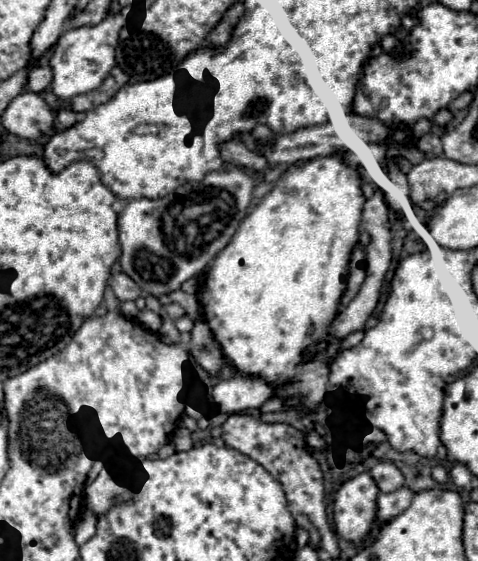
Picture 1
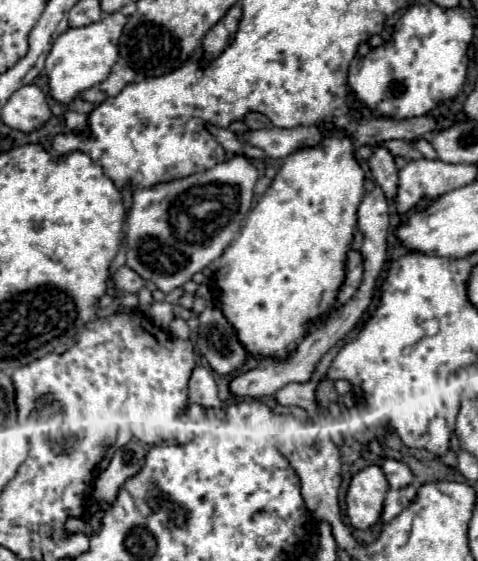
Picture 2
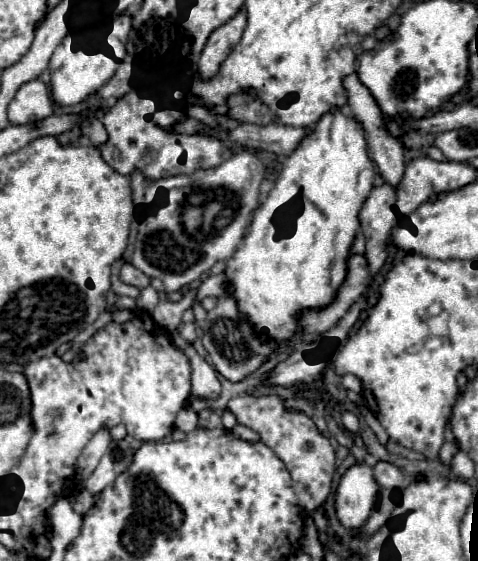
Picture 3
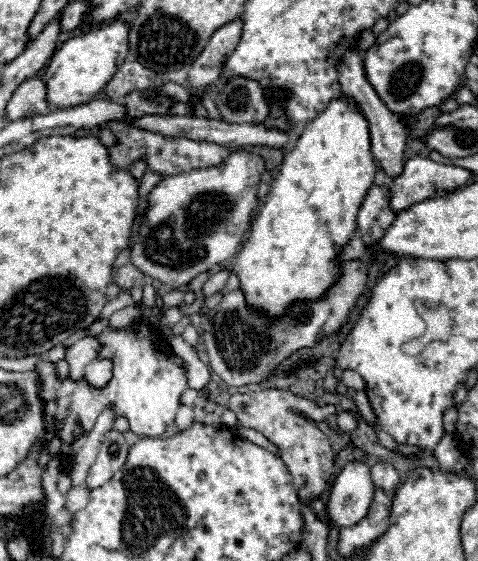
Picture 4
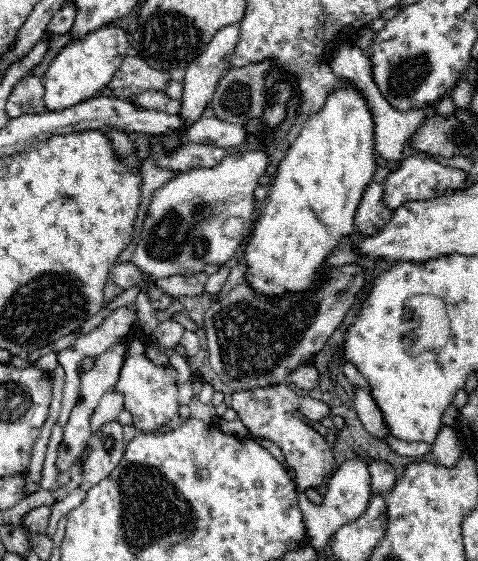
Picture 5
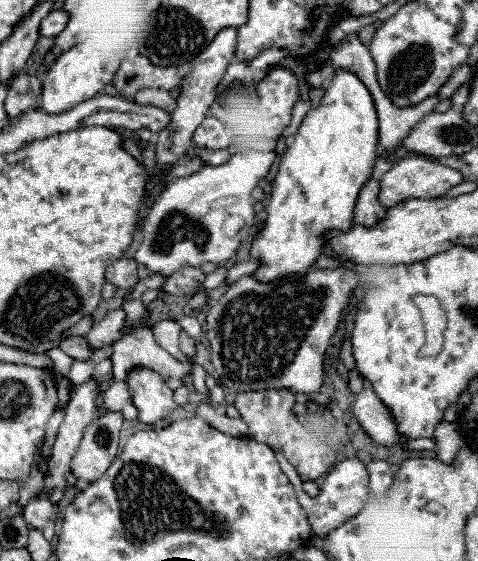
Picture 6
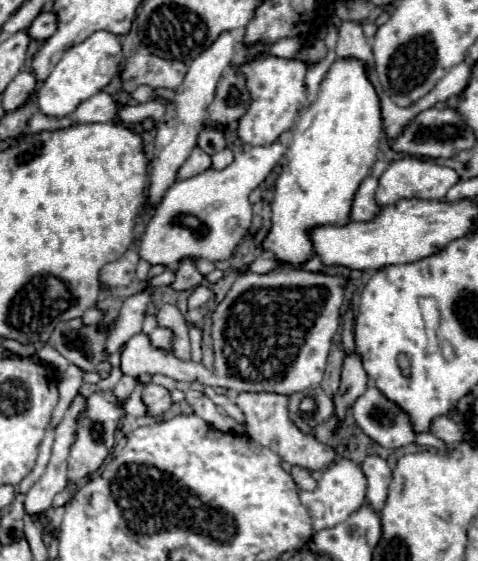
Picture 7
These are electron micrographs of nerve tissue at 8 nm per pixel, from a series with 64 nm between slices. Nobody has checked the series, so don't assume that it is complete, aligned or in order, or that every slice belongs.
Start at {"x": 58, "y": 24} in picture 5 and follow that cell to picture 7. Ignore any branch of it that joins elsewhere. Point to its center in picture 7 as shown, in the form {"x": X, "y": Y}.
{"x": 45, "y": 26}

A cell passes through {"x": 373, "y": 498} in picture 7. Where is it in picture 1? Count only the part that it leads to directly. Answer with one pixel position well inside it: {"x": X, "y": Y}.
{"x": 389, "y": 478}

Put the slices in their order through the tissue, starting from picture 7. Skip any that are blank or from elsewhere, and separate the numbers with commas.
7, 6, 5, 4, 3, 2, 1

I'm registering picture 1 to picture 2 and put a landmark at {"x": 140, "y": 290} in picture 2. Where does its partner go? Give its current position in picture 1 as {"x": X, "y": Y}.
{"x": 135, "y": 297}

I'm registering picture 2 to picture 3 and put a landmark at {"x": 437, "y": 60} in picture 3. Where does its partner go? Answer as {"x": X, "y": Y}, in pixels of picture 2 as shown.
{"x": 430, "y": 61}

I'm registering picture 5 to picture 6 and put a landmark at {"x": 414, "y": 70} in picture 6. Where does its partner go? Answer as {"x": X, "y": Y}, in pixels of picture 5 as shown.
{"x": 414, "y": 70}

